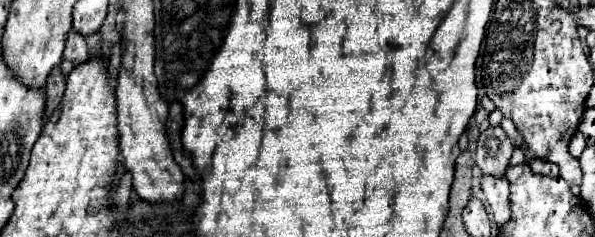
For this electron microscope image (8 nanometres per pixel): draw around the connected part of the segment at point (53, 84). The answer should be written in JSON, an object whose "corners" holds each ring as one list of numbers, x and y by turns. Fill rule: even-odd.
{"corners":[[55,66,47,78,45,84,45,92,47,92,47,116,53,112,53,108,57,108,57,104,63,98,65,92,65,76,61,72,61,66]]}

